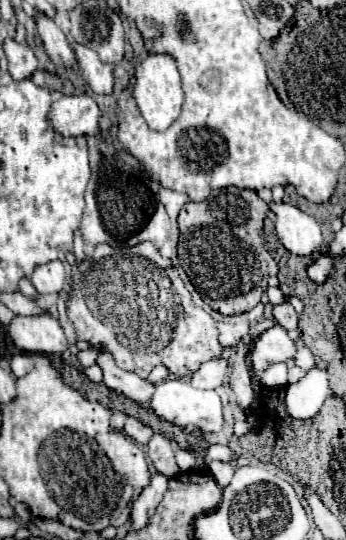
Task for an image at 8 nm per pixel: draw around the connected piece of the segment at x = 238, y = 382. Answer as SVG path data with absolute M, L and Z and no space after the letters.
M240 342L236 346L236 356L232 362L232 372L230 372L230 388L236 394L240 408L248 408L254 398L250 370L246 366L246 352L249 352L249 345L246 342Z

